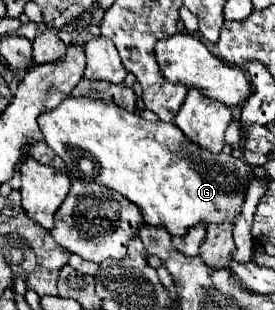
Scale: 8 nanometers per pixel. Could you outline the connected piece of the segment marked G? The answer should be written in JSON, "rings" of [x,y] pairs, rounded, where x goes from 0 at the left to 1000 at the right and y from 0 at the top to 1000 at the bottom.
{"rings":[[[244,313],[207,352],[142,371],[142,410],[164,461],[236,519],[258,571],[316,590],[367,590],[440,623],[491,661],[505,661],[527,719],[615,739],[622,758],[665,758],[687,732],[731,719],[855,719],[884,629],[905,590],[905,539],[884,513],[855,513],[833,494],[775,500],[709,461],[695,461],[644,403],[593,390],[527,390],[462,352],[440,352],[411,326],[367,326],[331,313]]]}

